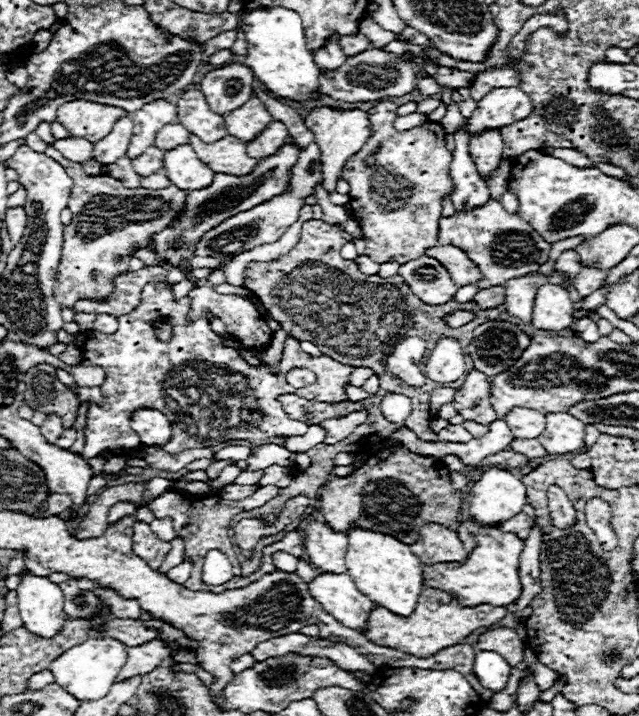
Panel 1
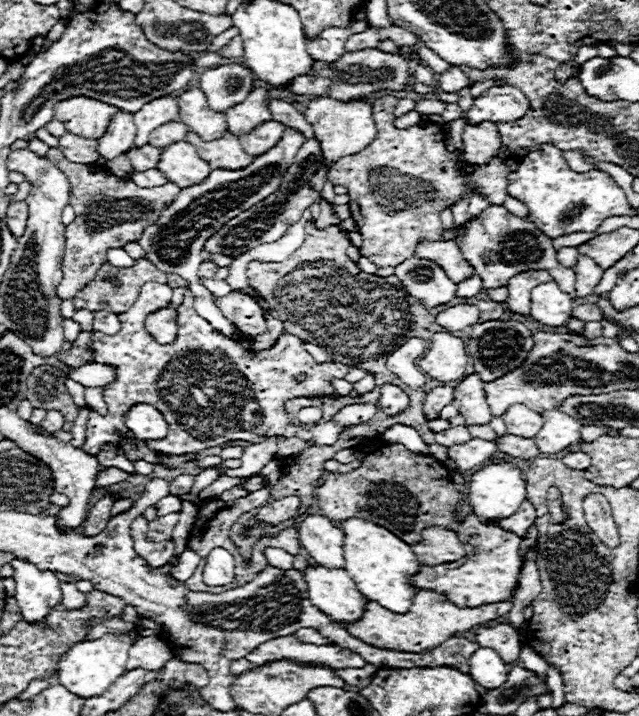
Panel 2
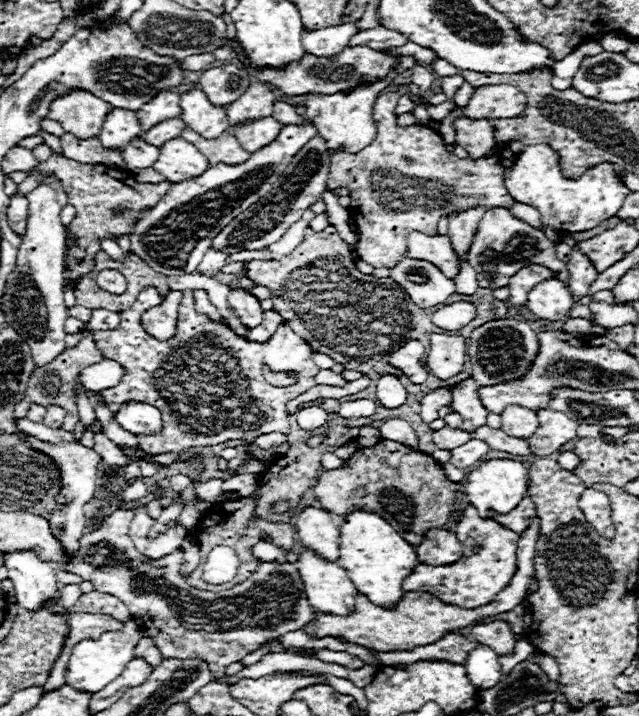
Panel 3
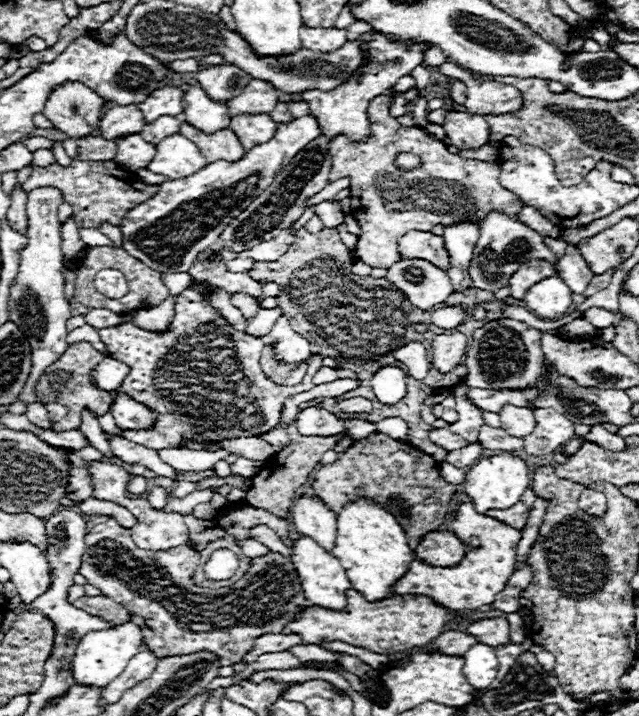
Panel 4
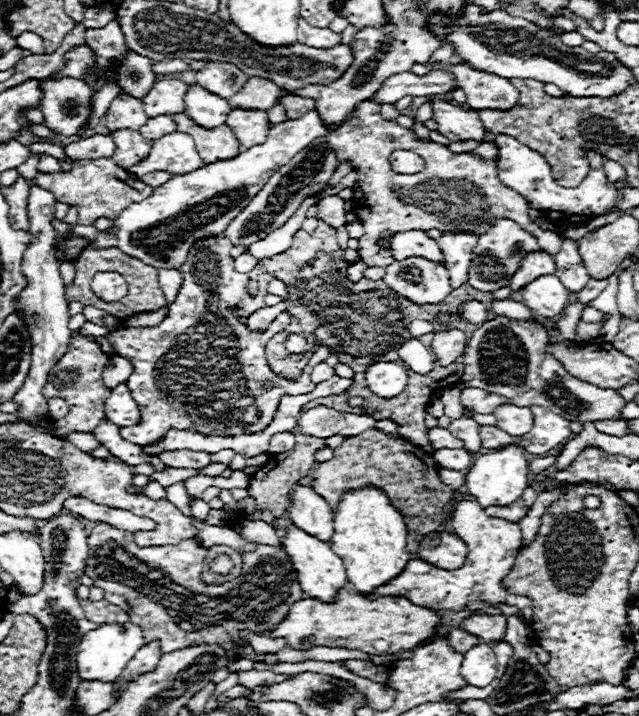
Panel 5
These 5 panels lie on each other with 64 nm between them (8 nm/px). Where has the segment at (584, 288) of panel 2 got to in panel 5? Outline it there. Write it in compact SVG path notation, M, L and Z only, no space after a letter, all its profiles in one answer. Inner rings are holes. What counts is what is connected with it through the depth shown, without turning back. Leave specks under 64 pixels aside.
M564 238L562 250L554 256L556 262L556 276L562 278L562 284L570 290L570 292L578 292L582 290L582 286L586 286L586 282L590 280L586 266L578 254L578 246L574 240Z

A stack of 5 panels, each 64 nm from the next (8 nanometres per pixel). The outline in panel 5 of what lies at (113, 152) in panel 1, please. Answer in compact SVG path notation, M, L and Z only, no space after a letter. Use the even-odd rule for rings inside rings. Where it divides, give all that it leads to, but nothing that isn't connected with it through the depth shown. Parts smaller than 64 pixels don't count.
M118 96L110 104L106 116L104 116L104 126L114 132L114 130L138 130L138 126L146 124L146 114L142 108L142 100L130 98L130 96Z

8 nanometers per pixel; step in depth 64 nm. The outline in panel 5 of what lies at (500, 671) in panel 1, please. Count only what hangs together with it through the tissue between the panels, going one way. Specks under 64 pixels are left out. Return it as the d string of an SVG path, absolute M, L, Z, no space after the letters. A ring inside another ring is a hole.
M488 644L472 646L464 654L464 662L460 668L460 674L470 686L484 688L496 678L496 656L494 650Z

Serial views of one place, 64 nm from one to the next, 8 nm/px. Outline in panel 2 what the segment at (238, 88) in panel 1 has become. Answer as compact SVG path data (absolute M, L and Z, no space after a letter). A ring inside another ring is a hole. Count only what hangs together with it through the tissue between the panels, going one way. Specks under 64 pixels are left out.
M242 64L210 68L200 76L200 90L206 94L212 110L226 112L230 106L244 102L254 86L254 74Z

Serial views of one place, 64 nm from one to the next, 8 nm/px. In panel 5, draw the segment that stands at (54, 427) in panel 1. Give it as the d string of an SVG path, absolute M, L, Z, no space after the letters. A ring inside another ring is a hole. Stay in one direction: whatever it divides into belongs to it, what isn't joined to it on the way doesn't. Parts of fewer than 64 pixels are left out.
M50 398L48 400L48 412L50 412L52 420L60 420L68 414L68 406L66 406L66 402L62 402L58 398Z

